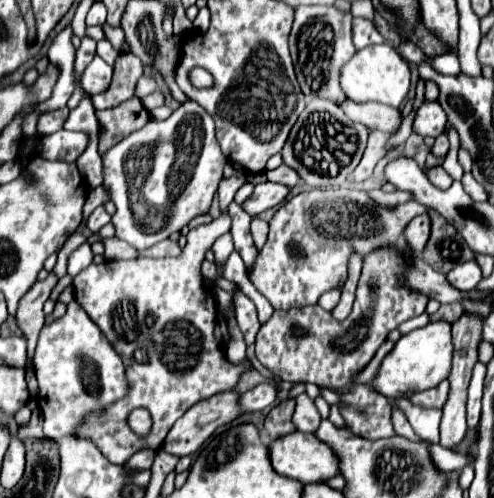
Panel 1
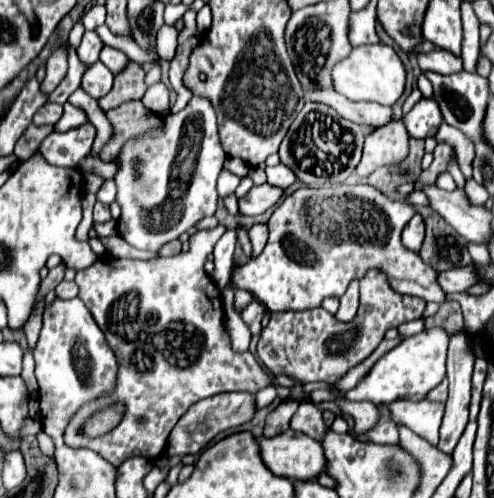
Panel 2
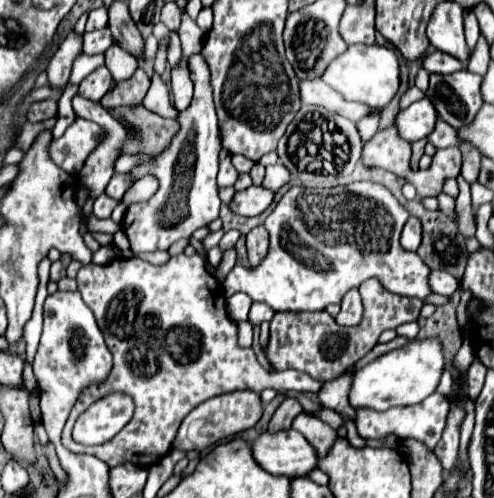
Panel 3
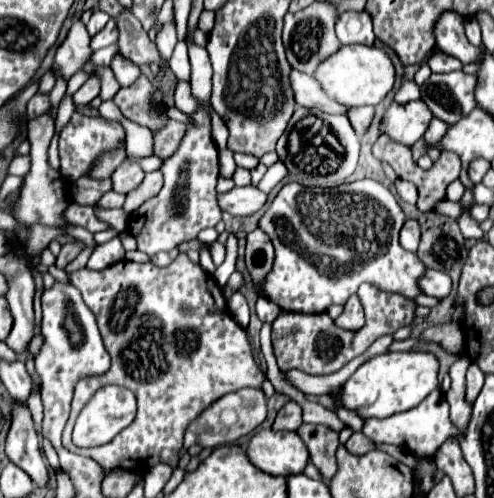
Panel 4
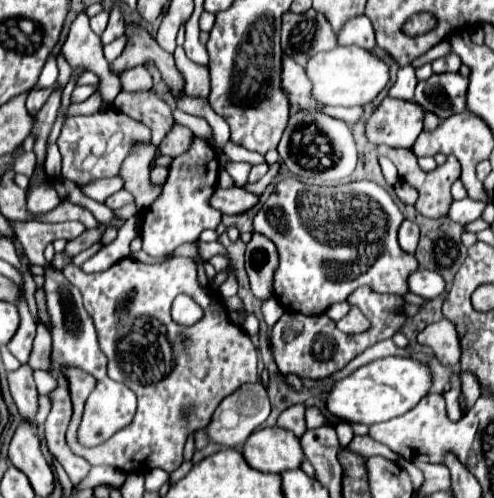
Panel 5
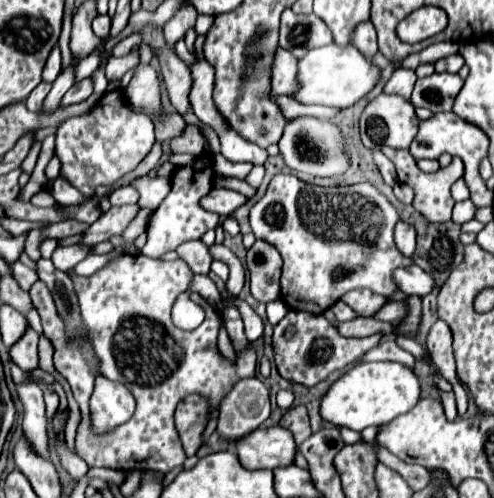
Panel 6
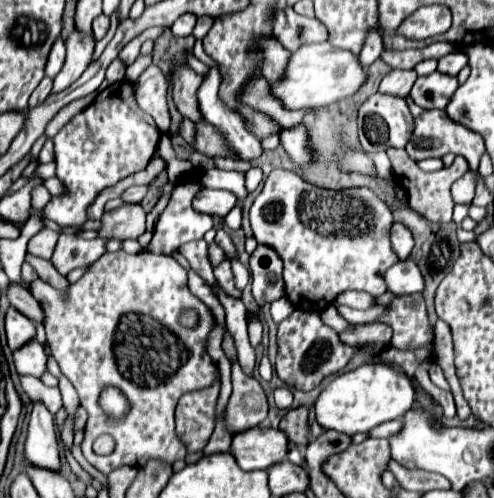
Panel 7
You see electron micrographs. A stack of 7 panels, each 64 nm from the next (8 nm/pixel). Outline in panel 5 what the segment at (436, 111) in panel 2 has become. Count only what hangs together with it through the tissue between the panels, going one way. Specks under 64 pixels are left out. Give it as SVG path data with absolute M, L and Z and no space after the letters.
M386 98L368 118L366 136L374 146L388 144L412 148L424 130L424 114L426 110L416 102Z

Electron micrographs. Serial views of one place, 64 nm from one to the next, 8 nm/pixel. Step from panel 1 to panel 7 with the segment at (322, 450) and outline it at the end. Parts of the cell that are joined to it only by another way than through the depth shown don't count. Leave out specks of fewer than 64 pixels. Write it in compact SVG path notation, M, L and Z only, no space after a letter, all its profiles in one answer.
M250 428L232 438L232 454L242 470L268 470L288 456L288 436L278 428Z

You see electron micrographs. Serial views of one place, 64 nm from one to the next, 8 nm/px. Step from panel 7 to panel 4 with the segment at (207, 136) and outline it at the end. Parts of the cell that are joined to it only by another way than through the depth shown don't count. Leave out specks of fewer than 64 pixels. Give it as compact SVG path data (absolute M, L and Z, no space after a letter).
M168 120L166 126L154 130L152 132L152 136L154 136L154 156L168 158L176 150L176 144L180 142L180 136L184 136L184 132L186 132L186 124L176 122L176 120Z

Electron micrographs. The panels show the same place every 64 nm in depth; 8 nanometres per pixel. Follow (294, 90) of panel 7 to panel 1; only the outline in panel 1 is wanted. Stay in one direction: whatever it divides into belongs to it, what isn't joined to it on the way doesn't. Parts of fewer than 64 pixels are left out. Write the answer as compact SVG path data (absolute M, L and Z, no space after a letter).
M390 44L368 46L364 50L358 50L356 56L342 68L340 84L346 96L354 102L378 102L400 108L410 92L410 68L408 62L400 58L400 54Z

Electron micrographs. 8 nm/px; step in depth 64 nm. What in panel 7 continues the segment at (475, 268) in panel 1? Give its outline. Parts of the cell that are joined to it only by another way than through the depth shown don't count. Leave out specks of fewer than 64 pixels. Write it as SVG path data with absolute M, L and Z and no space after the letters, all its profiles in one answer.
M408 258L408 260L402 260L400 264L394 264L386 272L386 284L388 284L388 290L394 292L396 296L414 294L424 290L424 276L420 268Z

